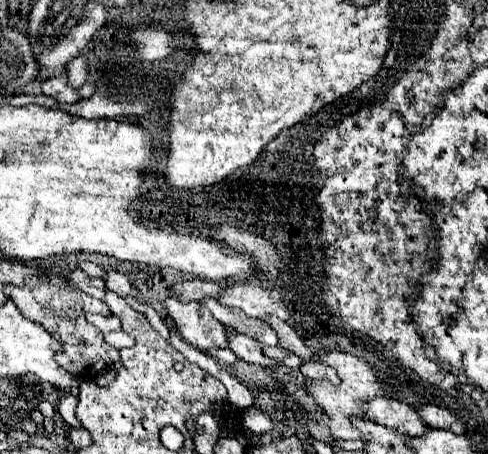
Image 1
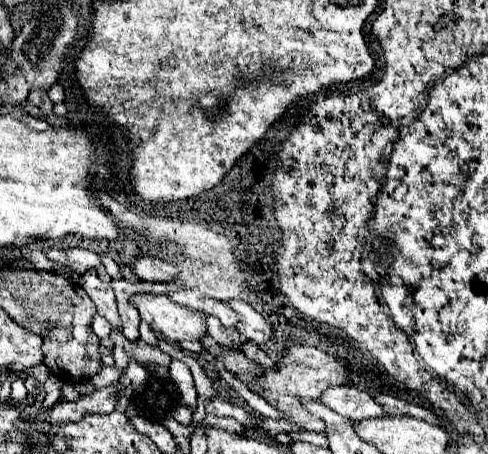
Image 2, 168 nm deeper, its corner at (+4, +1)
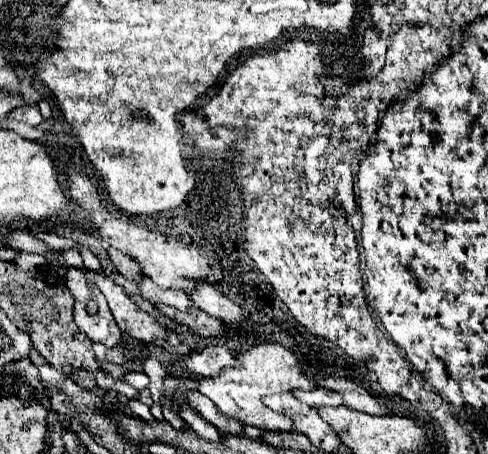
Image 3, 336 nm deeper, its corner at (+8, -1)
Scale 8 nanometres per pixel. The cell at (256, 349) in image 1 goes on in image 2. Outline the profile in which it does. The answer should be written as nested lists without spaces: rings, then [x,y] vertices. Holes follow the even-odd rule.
[[[206,316],[206,322],[208,322],[208,334],[222,346],[226,348],[238,348],[240,346],[240,334],[232,328],[226,328],[220,324],[218,318],[212,318],[212,316]]]

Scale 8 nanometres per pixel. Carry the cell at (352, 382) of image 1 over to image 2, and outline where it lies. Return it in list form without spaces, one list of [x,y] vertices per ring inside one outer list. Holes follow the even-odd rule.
[[[292,346],[284,352],[284,356],[280,358],[278,366],[272,370],[266,370],[266,374],[258,380],[260,386],[256,388],[256,392],[266,398],[268,404],[272,404],[276,410],[284,412],[286,416],[290,416],[290,420],[294,424],[298,424],[304,430],[314,430],[314,432],[324,432],[326,426],[320,418],[316,418],[314,414],[310,414],[302,400],[320,400],[320,396],[330,388],[330,386],[348,386],[350,370],[334,356],[328,356],[326,352],[318,350],[318,348],[306,348],[306,346]]]

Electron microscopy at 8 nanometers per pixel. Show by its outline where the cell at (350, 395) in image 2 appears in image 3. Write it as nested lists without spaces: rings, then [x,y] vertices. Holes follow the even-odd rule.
[[[314,388],[314,390],[294,390],[292,392],[298,400],[306,402],[308,406],[340,406],[342,404],[342,396],[332,392],[332,390],[324,390],[324,388]]]

